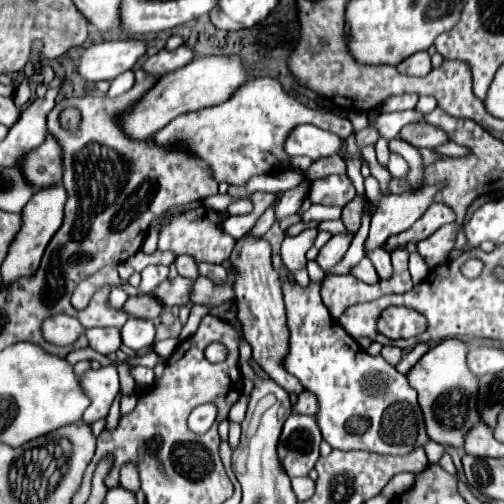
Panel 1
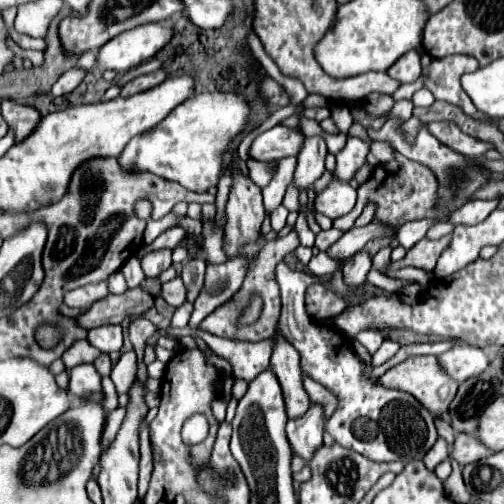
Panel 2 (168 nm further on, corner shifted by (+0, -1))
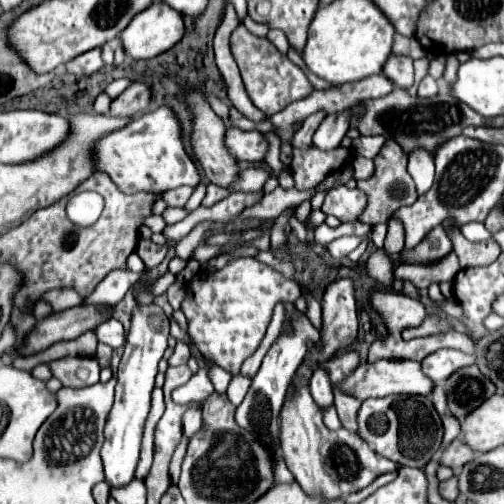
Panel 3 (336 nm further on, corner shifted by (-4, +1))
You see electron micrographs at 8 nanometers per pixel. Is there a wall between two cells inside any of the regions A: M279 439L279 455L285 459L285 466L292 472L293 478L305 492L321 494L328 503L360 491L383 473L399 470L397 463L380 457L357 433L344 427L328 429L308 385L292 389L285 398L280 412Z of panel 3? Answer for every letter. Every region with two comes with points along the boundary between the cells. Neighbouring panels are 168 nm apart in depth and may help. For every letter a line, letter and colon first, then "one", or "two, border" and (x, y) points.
A: one

